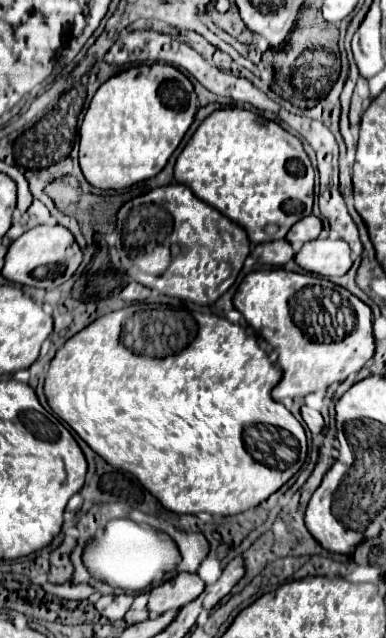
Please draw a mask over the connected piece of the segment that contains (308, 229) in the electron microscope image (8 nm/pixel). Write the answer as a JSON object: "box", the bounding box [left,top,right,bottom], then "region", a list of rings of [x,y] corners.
{"box":[286,214,322,248],"region":[[[314,214],[298,220],[298,224],[294,224],[294,228],[290,228],[290,232],[286,234],[286,240],[294,246],[300,248],[302,244],[318,238],[322,232],[322,220],[316,218]]]}

